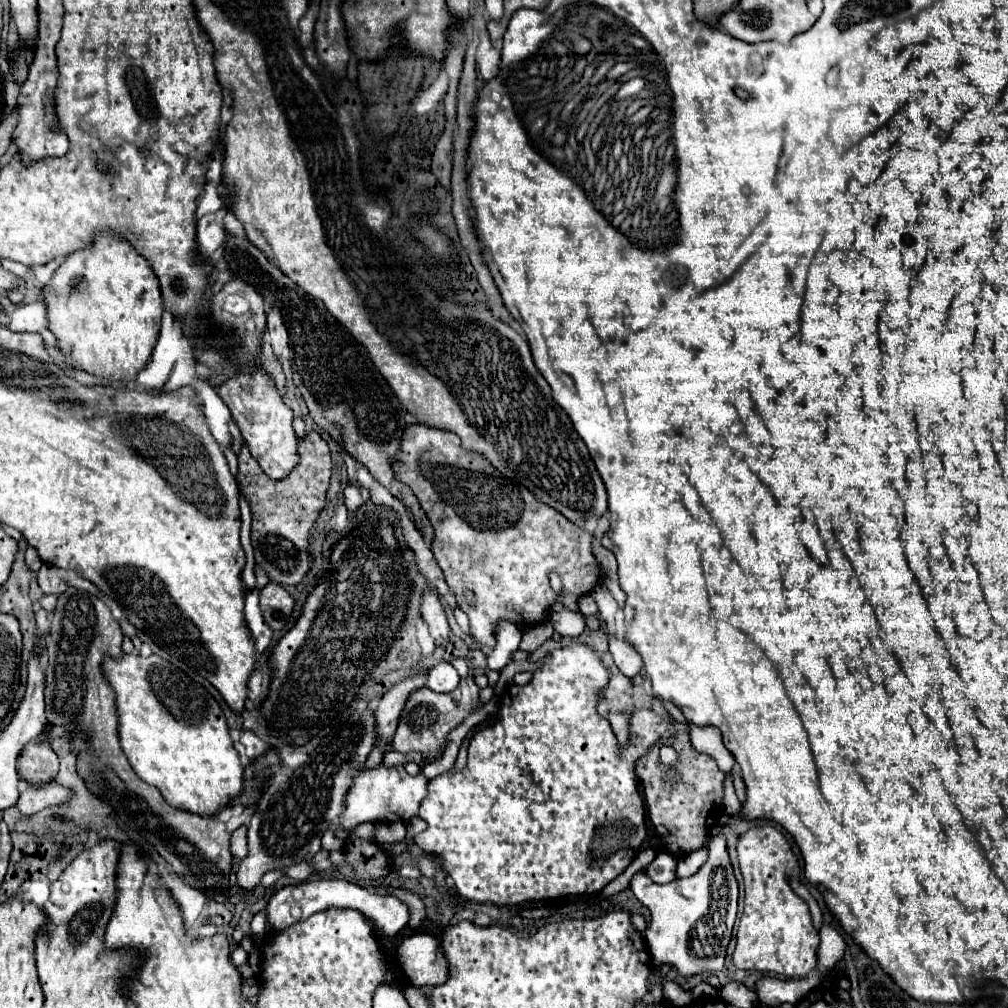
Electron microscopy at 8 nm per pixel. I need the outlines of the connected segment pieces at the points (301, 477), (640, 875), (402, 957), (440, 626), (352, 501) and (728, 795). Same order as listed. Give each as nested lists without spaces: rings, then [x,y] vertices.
[[[308,431],[304,439],[298,439],[298,455],[298,465],[284,479],[276,481],[260,469],[258,461],[248,451],[248,445],[242,443],[236,475],[240,493],[250,503],[252,511],[250,543],[254,547],[256,565],[268,573],[270,581],[288,585],[300,583],[304,573],[310,569],[308,531],[324,507],[332,471],[328,443],[316,431]]]
[[[718,831],[710,837],[706,863],[686,879],[674,879],[666,885],[656,885],[646,877],[644,871],[638,871],[630,889],[652,913],[650,929],[644,931],[644,939],[650,951],[650,957],[656,965],[670,963],[680,973],[704,973],[720,971],[724,967],[726,945],[732,935],[732,925],[736,919],[736,901],[738,901],[738,883],[726,849],[726,835]]]
[[[416,933],[404,937],[396,947],[396,957],[414,987],[430,987],[446,979],[446,959],[442,957],[438,939],[432,935]]]
[[[426,591],[424,599],[422,599],[422,617],[428,623],[430,635],[434,637],[438,647],[446,647],[450,641],[450,627],[448,627],[448,619],[446,613],[442,609],[442,603],[438,601],[434,591]]]
[[[348,483],[348,487],[344,489],[344,503],[350,511],[358,509],[366,499],[368,499],[368,489],[366,487],[358,487],[358,485]]]
[[[726,773],[726,781],[724,781],[724,809],[726,809],[724,813],[728,813],[728,815],[732,815],[732,813],[736,813],[740,809],[740,801],[738,801],[738,797],[734,793],[730,773]]]

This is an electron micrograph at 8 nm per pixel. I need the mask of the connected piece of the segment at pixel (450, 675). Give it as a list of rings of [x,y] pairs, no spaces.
[[[440,661],[438,665],[434,665],[430,671],[428,671],[428,687],[436,693],[450,693],[452,689],[456,689],[460,677],[456,673],[456,669],[446,663],[446,661]]]

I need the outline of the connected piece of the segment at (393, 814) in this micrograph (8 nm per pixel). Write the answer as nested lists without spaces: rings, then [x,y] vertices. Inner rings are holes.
[[[378,765],[376,769],[370,769],[370,771],[358,771],[358,777],[354,777],[354,785],[346,799],[348,813],[342,813],[342,827],[350,829],[364,821],[374,821],[374,823],[408,821],[410,817],[418,815],[418,807],[428,793],[426,785],[428,785],[428,779],[422,773],[418,773],[416,777],[410,777],[404,771],[404,765],[398,765],[398,767]]]

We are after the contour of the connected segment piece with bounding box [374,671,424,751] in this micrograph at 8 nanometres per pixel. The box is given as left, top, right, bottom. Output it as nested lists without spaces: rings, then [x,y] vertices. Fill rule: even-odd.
[[[424,671],[396,683],[378,703],[376,711],[374,711],[374,719],[376,719],[376,747],[380,751],[386,751],[386,743],[388,739],[394,735],[394,729],[398,725],[398,717],[402,711],[402,705],[406,703],[406,697],[410,697],[410,693],[418,687],[424,685]]]

